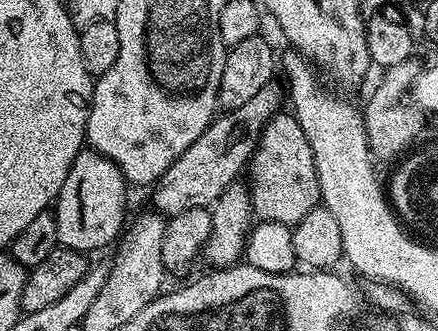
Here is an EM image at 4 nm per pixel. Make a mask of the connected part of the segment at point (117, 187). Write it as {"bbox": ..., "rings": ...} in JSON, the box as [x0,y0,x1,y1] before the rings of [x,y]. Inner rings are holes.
{"bbox":[55,148,127,255],"rings":[[[82,148],[81,153],[75,155],[75,163],[71,163],[71,171],[67,171],[67,179],[63,179],[63,187],[55,202],[58,242],[64,248],[86,255],[92,254],[92,249],[101,249],[104,245],[111,244],[113,240],[114,244],[122,236],[123,226],[126,224],[125,189],[127,190],[127,182],[115,162],[94,149]]]}

